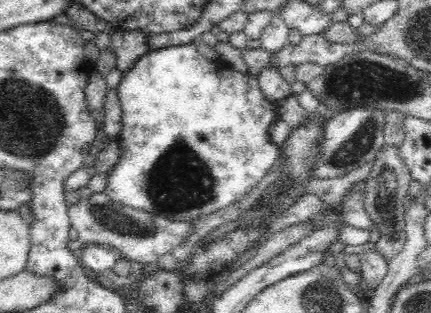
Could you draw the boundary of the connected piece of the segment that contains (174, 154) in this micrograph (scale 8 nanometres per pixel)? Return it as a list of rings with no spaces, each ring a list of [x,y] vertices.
[[[197,41],[178,45],[174,47],[164,47],[150,51],[142,55],[126,73],[122,75],[117,87],[117,95],[121,105],[122,130],[120,132],[121,141],[119,147],[122,148],[122,155],[118,157],[118,163],[108,171],[108,183],[106,183],[105,194],[112,200],[132,209],[146,211],[151,215],[160,215],[176,222],[190,222],[200,216],[208,215],[219,209],[228,207],[234,202],[239,202],[262,181],[264,175],[272,169],[279,157],[281,147],[271,141],[268,129],[277,119],[279,119],[278,106],[276,102],[266,100],[260,90],[258,78],[247,73],[231,69],[228,65],[219,61],[207,60],[196,50]]]

